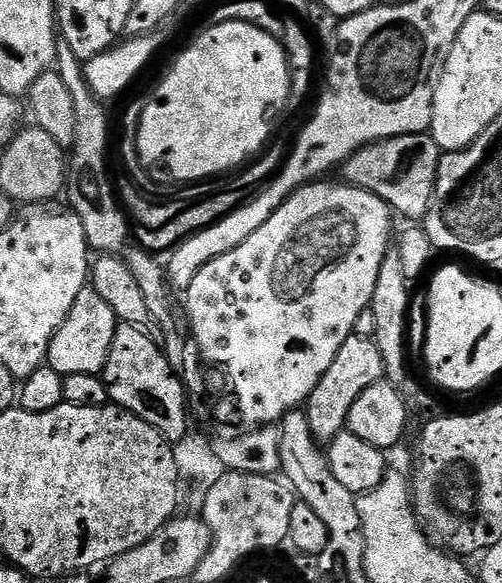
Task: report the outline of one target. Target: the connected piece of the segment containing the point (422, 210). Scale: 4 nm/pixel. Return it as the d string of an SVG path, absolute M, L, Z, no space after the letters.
M429 132L390 137L386 141L374 141L358 149L341 166L345 184L359 185L384 199L395 214L407 217L407 222L418 223L426 216L434 198L438 164L443 150L439 149Z

